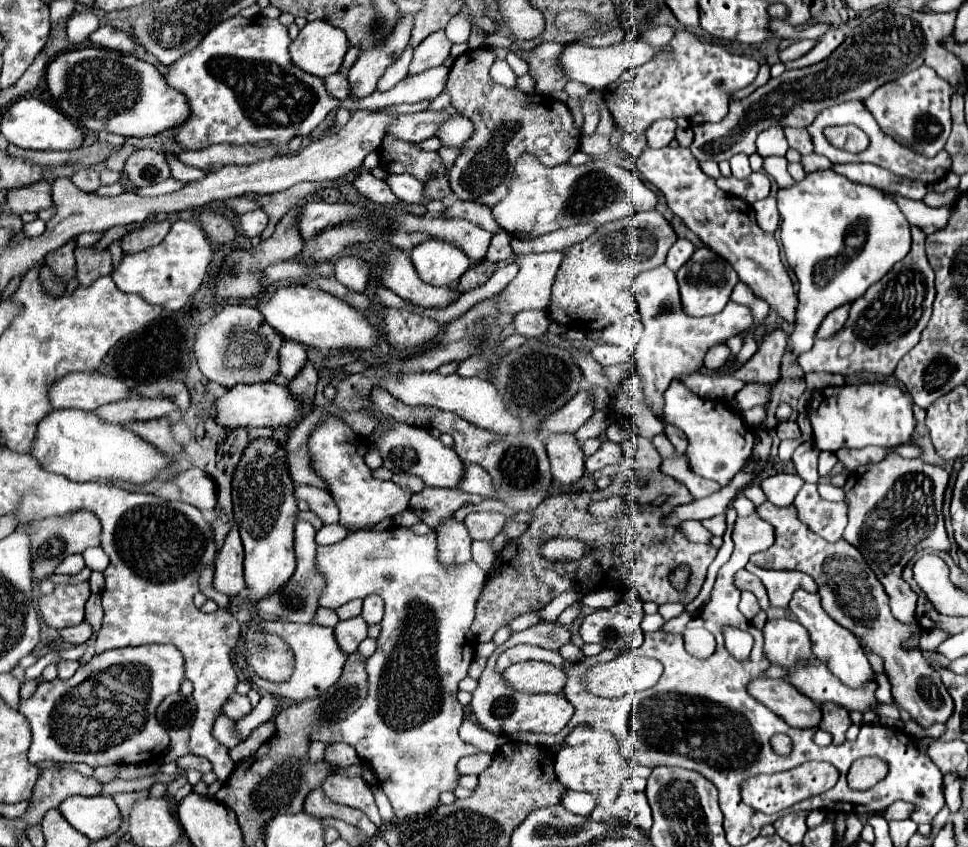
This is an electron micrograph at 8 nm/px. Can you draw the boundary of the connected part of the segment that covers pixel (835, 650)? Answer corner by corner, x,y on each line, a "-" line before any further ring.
797,589
793,593
793,599
789,603
789,611
795,615
795,619
809,631
811,635
811,643
813,643
813,651
815,655
819,655
819,659
825,659
827,665
831,667
833,675
845,683
847,687
863,687
865,683
873,681
875,675
873,675
873,669
865,657
865,653
861,651
855,635
851,631
847,631
845,627
837,625
821,607
821,601
819,601
819,595
817,593
809,593
809,591
803,591
803,589

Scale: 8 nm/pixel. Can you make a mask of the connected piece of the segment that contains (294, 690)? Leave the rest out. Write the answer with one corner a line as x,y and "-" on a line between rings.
261,621
261,627
265,631
279,635
295,653
295,671
289,681
285,683
273,683
267,679
261,679
257,673
251,673
251,681
259,687
259,691
267,691
277,697
293,699
293,701
305,701
305,699
315,699
317,695
325,693
337,679
341,677
343,665
347,661
347,655
343,655
341,647
337,645
337,639
333,635
331,627
321,627
315,623
289,623
289,621

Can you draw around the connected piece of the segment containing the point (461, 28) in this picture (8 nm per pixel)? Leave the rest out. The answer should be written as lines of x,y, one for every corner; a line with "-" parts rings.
457,13
455,17
451,17
445,27
445,33
447,33
449,41
453,41
453,43
465,43
469,37
469,31
471,31
471,21
463,13

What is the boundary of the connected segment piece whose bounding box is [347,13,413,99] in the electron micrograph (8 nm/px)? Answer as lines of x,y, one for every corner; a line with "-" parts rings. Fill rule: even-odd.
407,13
399,19
399,25
381,47
373,47
371,51
359,55
359,59
355,61
355,65
347,75
351,99
363,99
377,89
377,81
383,77
387,67
391,67
397,61
397,57
401,57
403,49
407,47
411,37
411,27
413,27
413,15

